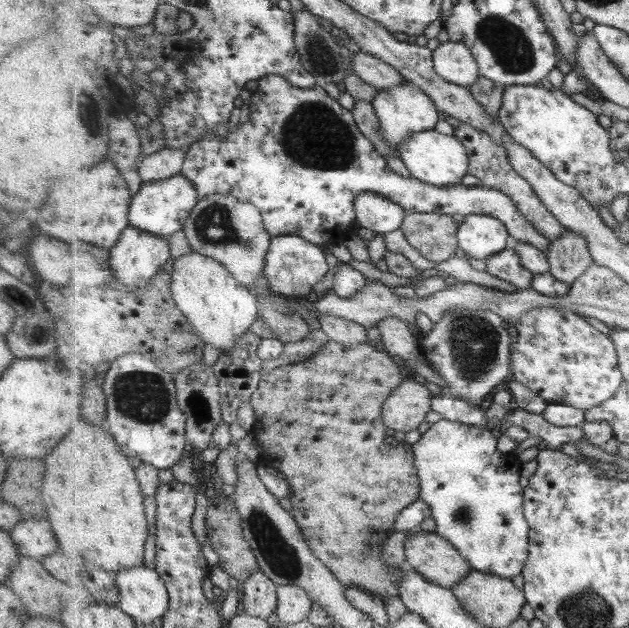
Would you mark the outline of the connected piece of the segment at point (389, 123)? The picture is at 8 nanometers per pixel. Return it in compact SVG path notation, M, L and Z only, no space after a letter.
M409 81L382 89L371 103L374 105L378 117L380 117L385 140L394 147L396 152L400 150L399 145L410 136L434 130L438 120L440 120L441 114L438 114L438 107L434 104L430 95L424 93L422 87L418 87L418 85Z

